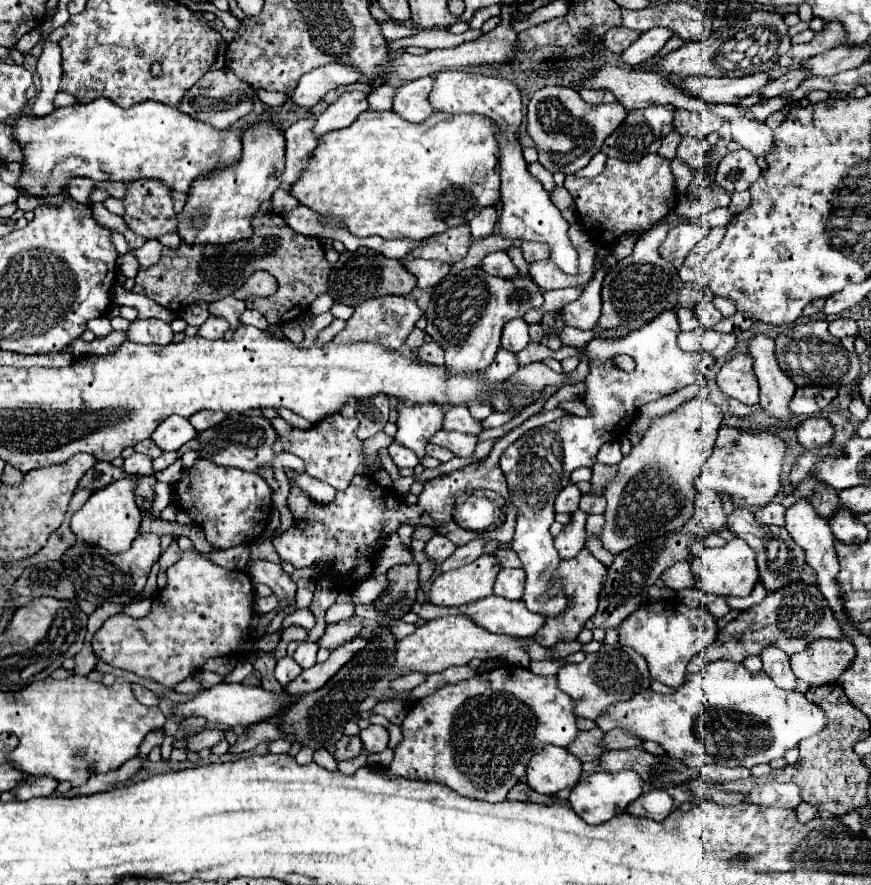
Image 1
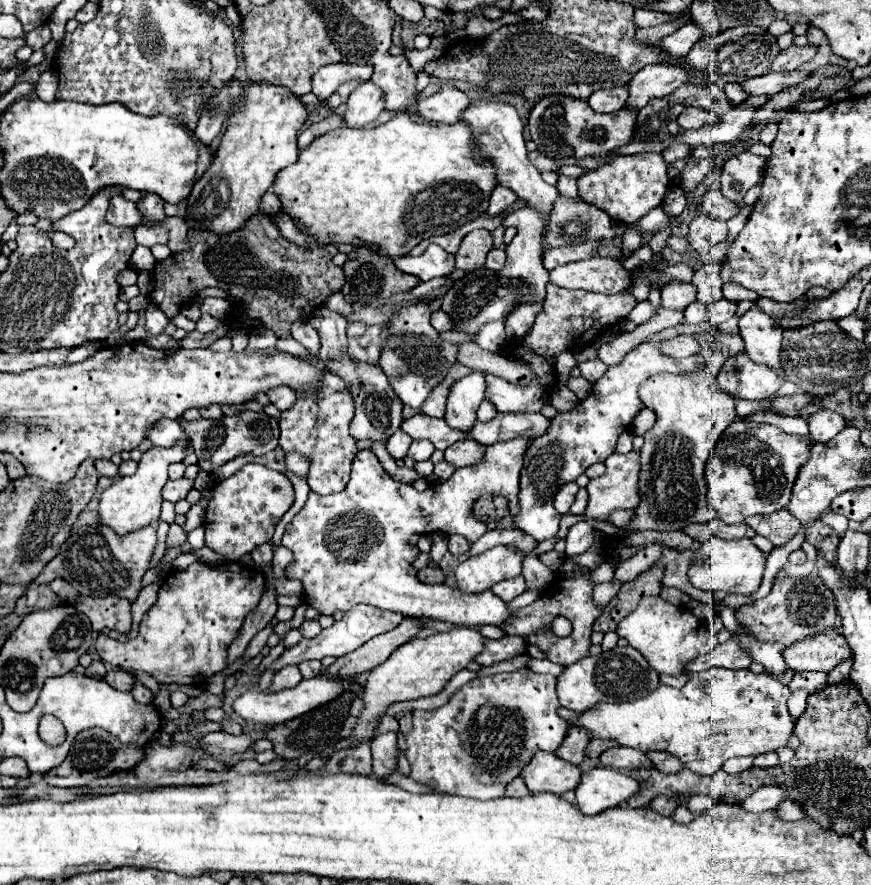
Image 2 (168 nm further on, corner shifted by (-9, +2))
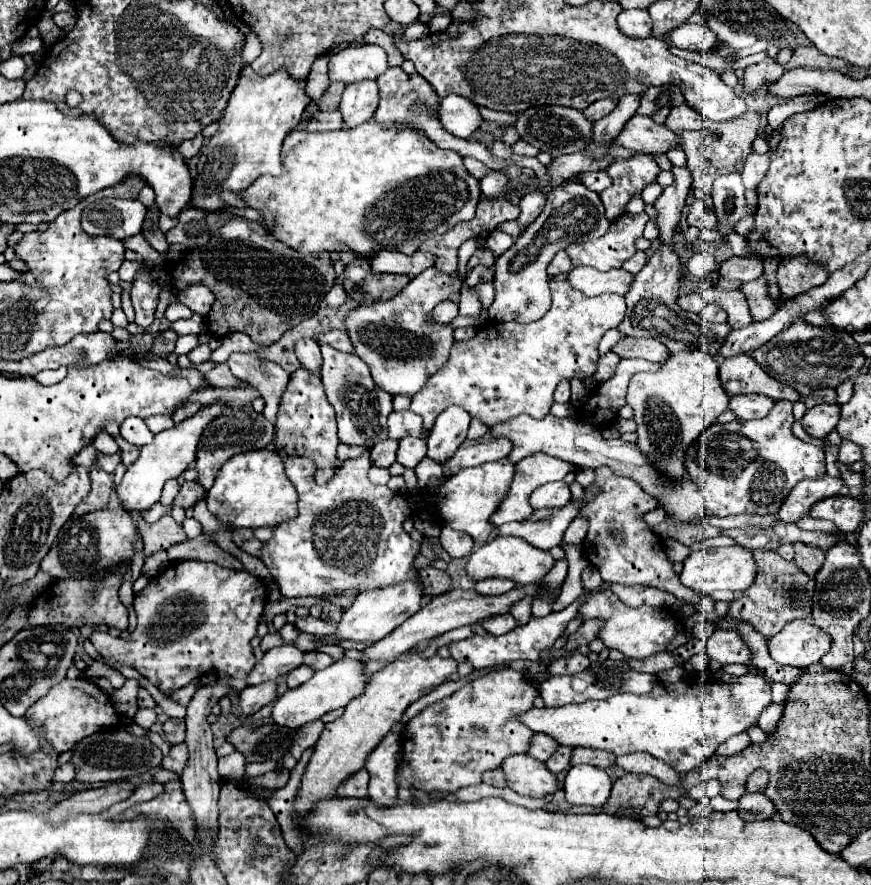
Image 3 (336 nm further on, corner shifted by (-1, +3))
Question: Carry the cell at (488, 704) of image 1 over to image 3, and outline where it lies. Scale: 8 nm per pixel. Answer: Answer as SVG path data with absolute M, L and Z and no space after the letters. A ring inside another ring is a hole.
M514 669L494 671L462 689L428 705L420 715L408 721L406 737L402 739L402 763L398 785L424 793L446 791L456 793L462 787L478 785L482 773L498 769L508 755L524 753L532 739L532 731L522 727L518 715L532 707L538 689L524 681L524 675Z

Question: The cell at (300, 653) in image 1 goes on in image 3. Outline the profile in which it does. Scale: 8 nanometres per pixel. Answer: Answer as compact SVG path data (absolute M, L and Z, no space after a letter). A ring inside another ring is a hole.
M302 665L302 667L294 669L294 671L290 671L290 673L288 673L288 689L300 687L300 685L306 683L312 675L314 675L314 669L310 669L310 667L306 667L306 665Z

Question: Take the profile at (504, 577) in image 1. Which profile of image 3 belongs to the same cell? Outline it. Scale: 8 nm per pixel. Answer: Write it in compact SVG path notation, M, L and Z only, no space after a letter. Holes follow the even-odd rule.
M482 579L482 581L476 581L476 591L480 595L502 595L502 593L508 593L512 587L514 587L514 583L508 581L508 579Z

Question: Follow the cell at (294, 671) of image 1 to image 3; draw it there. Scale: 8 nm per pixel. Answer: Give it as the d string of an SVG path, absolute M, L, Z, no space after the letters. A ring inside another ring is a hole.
M274 681L252 685L252 687L246 687L240 691L238 709L242 715L254 715L264 705L274 701L274 697L276 697L276 683Z

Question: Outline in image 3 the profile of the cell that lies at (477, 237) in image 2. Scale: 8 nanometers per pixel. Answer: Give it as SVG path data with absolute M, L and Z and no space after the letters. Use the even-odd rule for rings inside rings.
M478 265L478 267L474 267L474 269L468 273L468 277L466 277L466 285L476 287L476 285L480 285L480 283L490 283L492 279L494 279L494 271L492 271L490 267L482 267L482 265Z

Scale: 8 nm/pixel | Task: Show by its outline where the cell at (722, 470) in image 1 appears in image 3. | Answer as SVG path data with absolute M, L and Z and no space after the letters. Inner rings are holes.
M776 401L764 419L734 419L724 425L712 423L692 445L688 445L684 469L700 485L706 507L712 515L778 513L796 483L826 473L824 451L794 437L792 423L792 403Z

